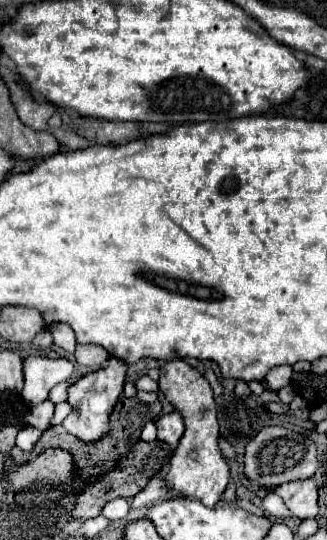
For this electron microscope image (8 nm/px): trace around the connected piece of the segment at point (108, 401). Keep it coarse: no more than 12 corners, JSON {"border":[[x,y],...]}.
{"border":[[125,363],[69,387],[75,417],[61,425],[81,441],[109,431],[125,383]]}

